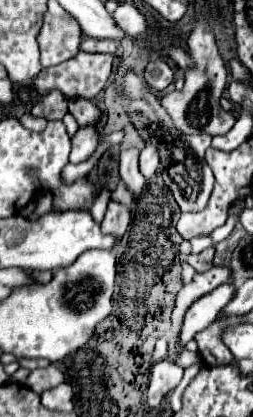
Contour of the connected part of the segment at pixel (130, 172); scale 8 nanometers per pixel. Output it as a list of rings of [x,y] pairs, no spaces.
[[[126,150],[120,154],[120,180],[126,184],[126,188],[132,192],[134,198],[144,190],[146,184],[136,162],[138,162],[138,150]]]

